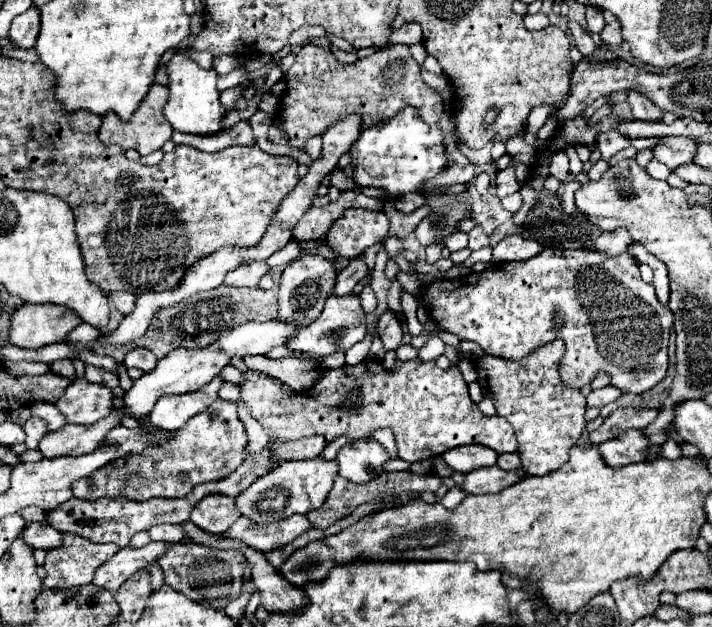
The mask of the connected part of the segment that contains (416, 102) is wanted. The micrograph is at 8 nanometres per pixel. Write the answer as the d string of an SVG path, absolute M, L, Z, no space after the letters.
M308 44L298 52L294 66L284 78L288 90L280 100L280 118L284 120L284 132L298 150L304 148L306 138L324 134L326 128L350 112L360 112L360 116L364 116L364 126L368 128L378 120L394 116L404 106L418 108L428 124L436 124L444 110L442 100L420 78L420 64L412 58L410 46L406 44L390 44L352 64L336 60L328 48Z

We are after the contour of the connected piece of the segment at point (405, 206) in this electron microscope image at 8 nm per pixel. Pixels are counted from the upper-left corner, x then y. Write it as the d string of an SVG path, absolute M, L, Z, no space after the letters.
M416 192L401 196L394 201L396 209L404 214L414 212L424 203L424 196Z

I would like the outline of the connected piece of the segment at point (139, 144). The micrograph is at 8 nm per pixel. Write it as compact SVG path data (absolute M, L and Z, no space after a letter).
M152 84L148 94L144 96L144 100L140 102L140 106L136 108L134 116L124 122L120 120L114 112L108 112L102 116L102 126L98 130L98 138L104 146L112 146L112 144L118 144L122 146L124 150L128 148L134 148L138 150L140 154L152 154L154 150L162 148L162 144L166 140L170 140L174 128L168 124L168 120L164 120L164 104L168 100L168 88L166 86L160 86L160 84Z

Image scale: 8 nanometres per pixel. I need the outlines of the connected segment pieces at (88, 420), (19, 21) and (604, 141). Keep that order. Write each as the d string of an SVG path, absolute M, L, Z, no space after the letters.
M76 378L60 396L56 408L70 424L94 424L96 420L108 416L114 408L112 392L104 384L94 384L86 378Z
M30 6L24 14L12 20L8 38L14 40L20 48L32 48L36 44L38 32L40 32L40 10L38 6Z
M616 130L596 134L596 148L600 150L602 160L606 160L606 162L608 162L618 150L624 150L624 148L628 148L628 146L630 146L630 140L624 138L624 136L620 136Z

